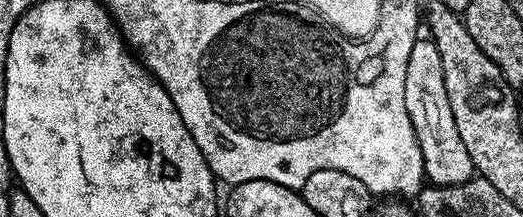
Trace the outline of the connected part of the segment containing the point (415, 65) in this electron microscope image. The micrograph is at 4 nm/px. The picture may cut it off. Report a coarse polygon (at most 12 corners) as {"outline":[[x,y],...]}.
{"outline":[[418,37],[405,62],[405,107],[425,178],[474,177],[455,128],[443,56]]}

